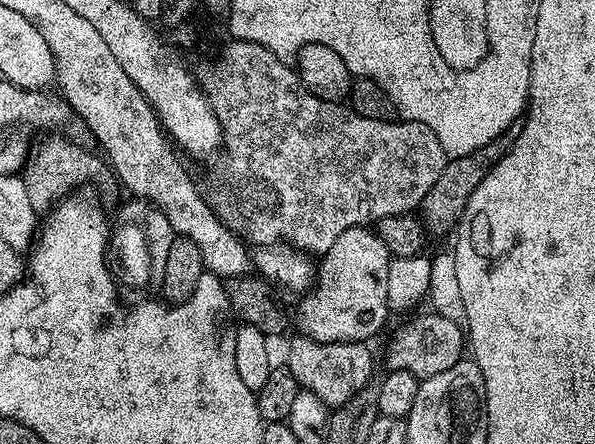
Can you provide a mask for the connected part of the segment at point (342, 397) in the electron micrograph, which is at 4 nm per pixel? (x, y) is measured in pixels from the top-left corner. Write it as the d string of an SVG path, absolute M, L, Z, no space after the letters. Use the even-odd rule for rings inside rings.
M300 333L294 334L294 339L289 343L289 360L287 366L289 372L295 377L298 388L303 391L315 393L319 401L323 401L326 407L342 407L357 391L363 390L370 382L373 375L373 355L369 352L370 344L363 343L320 343L309 339Z

